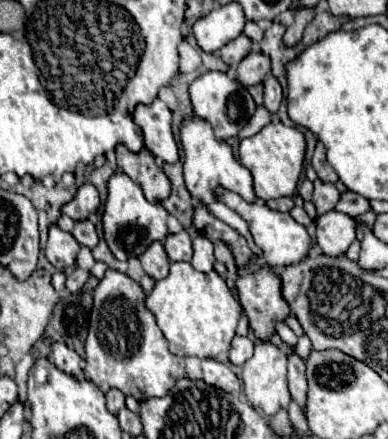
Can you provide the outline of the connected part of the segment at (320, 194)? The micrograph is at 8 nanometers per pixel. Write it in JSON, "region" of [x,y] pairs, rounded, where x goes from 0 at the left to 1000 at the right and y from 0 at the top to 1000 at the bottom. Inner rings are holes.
{"region":[[[812,410],[812,442],[807,442],[807,465],[817,474],[812,501],[822,492],[832,492],[838,483],[858,478],[863,465],[874,460],[874,451],[879,451],[879,437],[858,419],[832,419],[827,410]]]}

